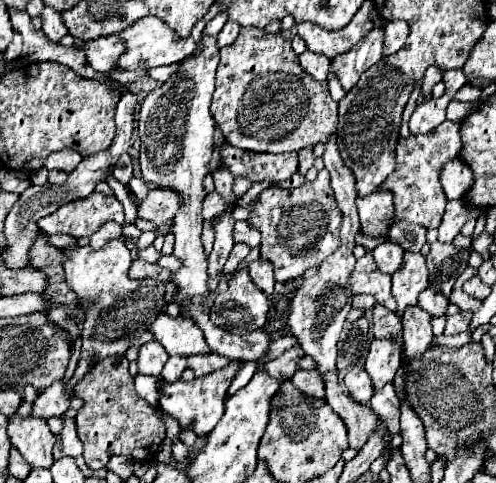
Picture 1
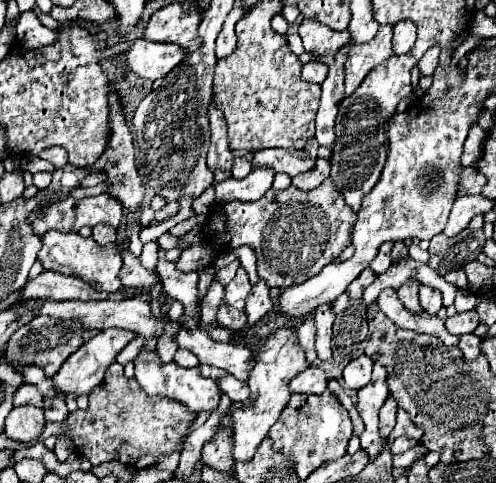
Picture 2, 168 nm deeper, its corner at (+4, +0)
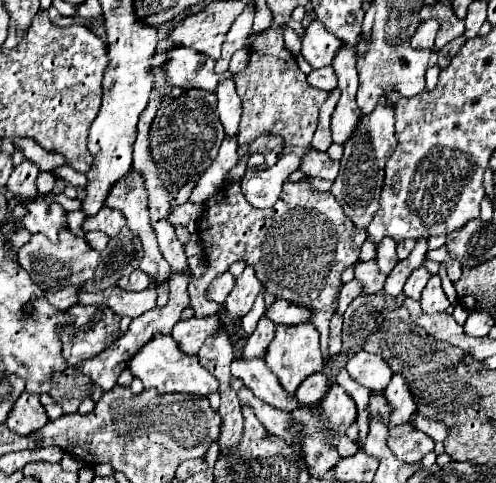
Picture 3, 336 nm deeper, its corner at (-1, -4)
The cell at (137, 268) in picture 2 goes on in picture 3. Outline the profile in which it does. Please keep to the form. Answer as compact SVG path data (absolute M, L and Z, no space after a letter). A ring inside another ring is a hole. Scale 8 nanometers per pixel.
M134 270L130 276L124 276L118 280L118 286L122 290L130 290L130 292L144 290L144 288L148 288L148 284L150 284L150 278L142 270Z

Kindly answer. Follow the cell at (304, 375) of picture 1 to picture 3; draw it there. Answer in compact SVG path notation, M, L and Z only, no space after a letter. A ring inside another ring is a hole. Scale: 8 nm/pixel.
M316 372L300 384L300 388L296 390L296 398L302 404L316 404L326 392L328 392L328 376Z

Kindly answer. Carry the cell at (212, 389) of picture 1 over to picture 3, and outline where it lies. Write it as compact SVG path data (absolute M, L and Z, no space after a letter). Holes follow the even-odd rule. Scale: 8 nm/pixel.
M154 334L154 338L130 358L128 368L134 378L140 378L144 382L144 388L156 388L160 394L188 392L188 394L208 396L210 392L218 390L218 380L206 368L200 366L196 356L182 354L182 350L178 350L178 342L174 342L170 334L162 334L162 336Z

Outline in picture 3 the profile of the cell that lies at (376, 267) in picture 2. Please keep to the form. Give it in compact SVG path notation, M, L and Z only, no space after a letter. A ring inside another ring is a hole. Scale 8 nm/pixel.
M382 238L382 242L378 244L376 262L378 262L382 274L390 274L392 272L392 268L398 262L398 258L396 258L396 242L392 238Z

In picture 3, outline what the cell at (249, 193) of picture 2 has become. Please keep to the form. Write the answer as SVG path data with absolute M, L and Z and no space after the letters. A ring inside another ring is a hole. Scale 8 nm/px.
M288 152L272 168L248 170L242 178L242 192L246 200L254 208L272 208L280 196L280 188L284 180L292 172L296 172L300 164L302 164L302 154Z

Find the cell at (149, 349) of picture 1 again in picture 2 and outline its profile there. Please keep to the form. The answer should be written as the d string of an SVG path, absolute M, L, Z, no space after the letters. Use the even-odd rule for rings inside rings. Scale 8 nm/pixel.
M169 324L165 334L157 340L157 356L161 358L161 362L171 362L173 354L177 352L177 344L173 342L175 330L177 330L177 324Z

